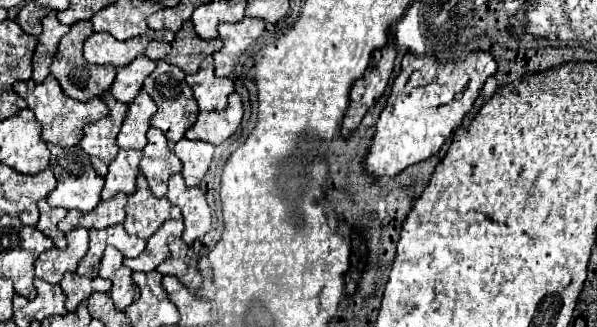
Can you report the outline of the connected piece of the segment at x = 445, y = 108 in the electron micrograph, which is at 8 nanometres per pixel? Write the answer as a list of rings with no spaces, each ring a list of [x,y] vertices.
[[[476,50],[470,52],[466,56],[462,56],[460,60],[454,62],[438,62],[432,56],[412,56],[406,54],[402,58],[402,70],[396,76],[392,90],[390,90],[390,98],[384,106],[384,110],[380,112],[380,118],[376,122],[376,132],[374,138],[366,150],[366,156],[362,160],[366,174],[380,182],[384,176],[394,178],[396,174],[400,174],[402,170],[406,170],[412,164],[418,164],[422,160],[428,160],[430,156],[438,154],[438,150],[444,146],[444,142],[460,128],[462,118],[470,112],[474,100],[478,98],[484,82],[488,76],[496,74],[496,62],[492,58],[492,54],[484,52],[484,50]]]

